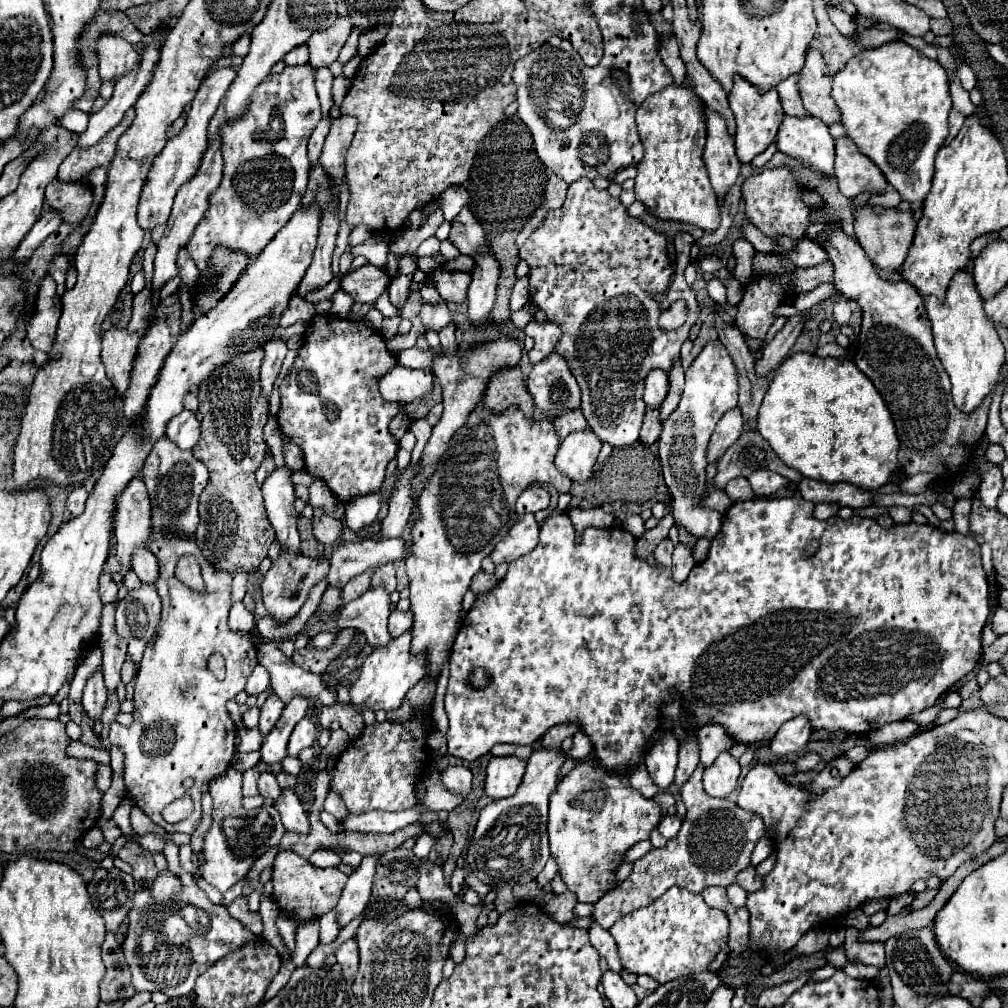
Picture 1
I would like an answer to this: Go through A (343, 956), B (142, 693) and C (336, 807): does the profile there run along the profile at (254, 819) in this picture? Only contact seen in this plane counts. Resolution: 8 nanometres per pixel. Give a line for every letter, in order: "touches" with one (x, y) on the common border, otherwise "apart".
A: apart
B: touches (219, 776)
C: apart

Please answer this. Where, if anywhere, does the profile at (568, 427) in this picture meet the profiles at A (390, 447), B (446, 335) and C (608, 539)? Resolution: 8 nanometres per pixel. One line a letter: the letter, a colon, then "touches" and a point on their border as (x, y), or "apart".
A: apart
B: apart
C: apart

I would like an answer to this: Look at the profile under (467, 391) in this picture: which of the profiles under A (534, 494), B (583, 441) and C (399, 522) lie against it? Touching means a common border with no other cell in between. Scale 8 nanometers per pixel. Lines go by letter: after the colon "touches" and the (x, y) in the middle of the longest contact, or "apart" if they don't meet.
A: apart
B: apart
C: touches (410, 485)

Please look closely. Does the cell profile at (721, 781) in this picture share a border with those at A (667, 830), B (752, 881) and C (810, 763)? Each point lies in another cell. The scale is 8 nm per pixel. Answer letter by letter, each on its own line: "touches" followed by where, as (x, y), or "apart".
A: apart
B: apart
C: apart

